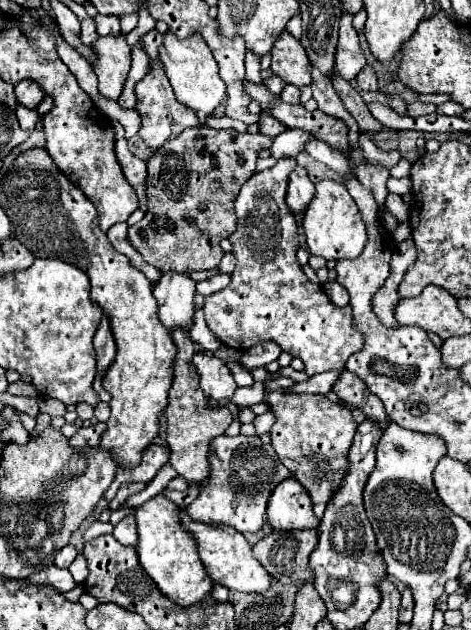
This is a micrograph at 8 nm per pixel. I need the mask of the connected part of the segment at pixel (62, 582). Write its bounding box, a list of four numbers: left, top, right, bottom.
[24,565,76,593]

